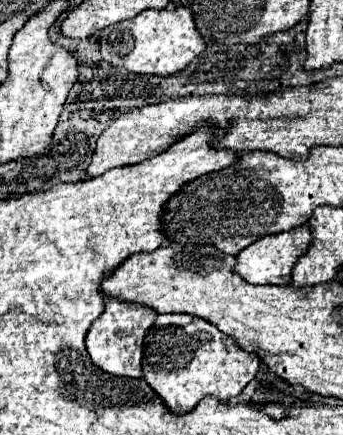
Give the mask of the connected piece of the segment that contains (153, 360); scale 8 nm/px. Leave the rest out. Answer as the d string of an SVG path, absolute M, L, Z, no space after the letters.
M158 315L144 339L144 379L174 415L192 411L206 395L232 401L256 377L258 365L256 353L240 349L232 337L194 315Z

